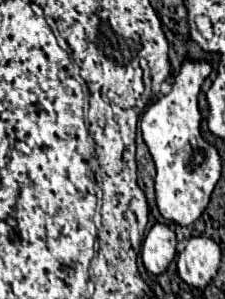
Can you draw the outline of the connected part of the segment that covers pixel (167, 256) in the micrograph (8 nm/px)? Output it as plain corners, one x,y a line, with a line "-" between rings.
155,224
141,246
141,258
145,270
151,276
163,274
171,264
171,260
175,258
175,246
177,246
175,232
169,230
169,226
165,224

